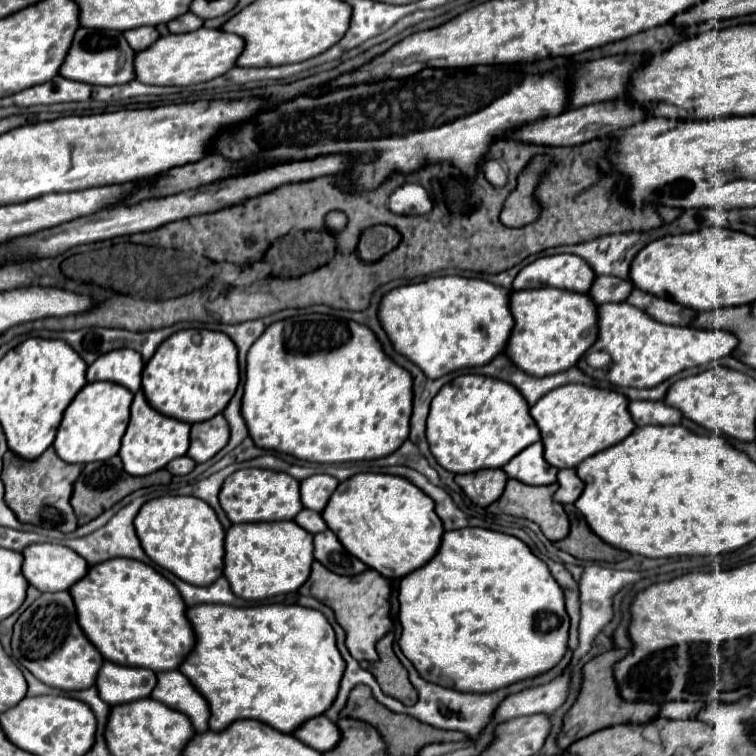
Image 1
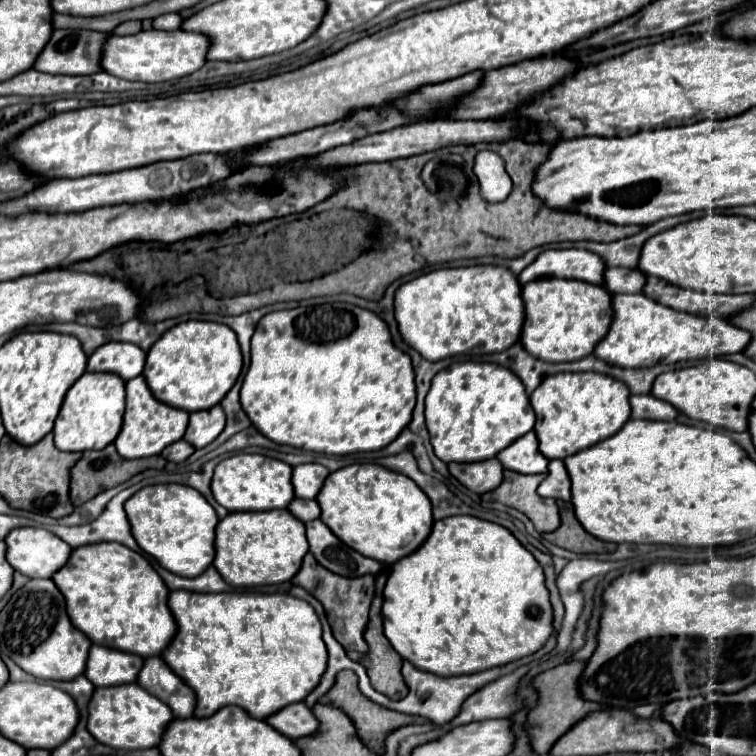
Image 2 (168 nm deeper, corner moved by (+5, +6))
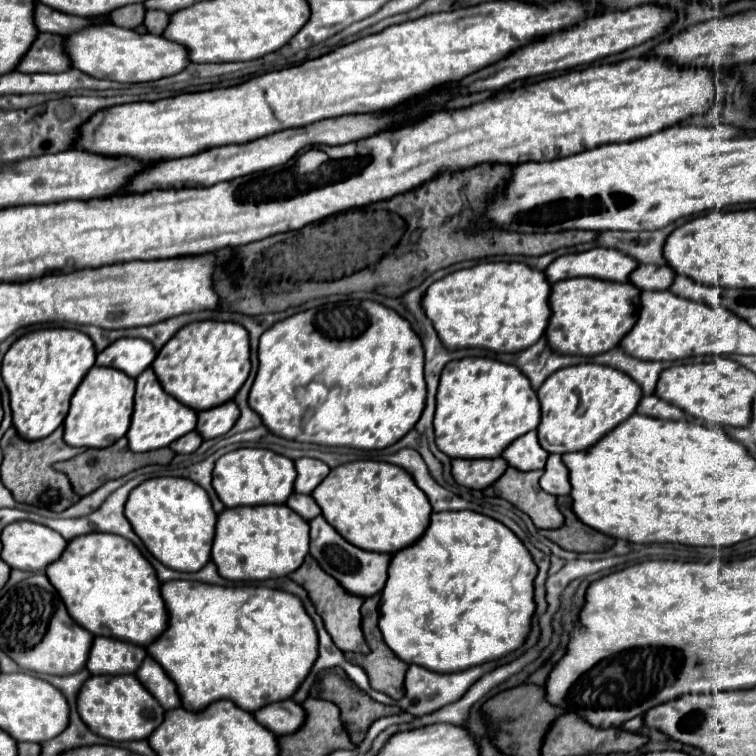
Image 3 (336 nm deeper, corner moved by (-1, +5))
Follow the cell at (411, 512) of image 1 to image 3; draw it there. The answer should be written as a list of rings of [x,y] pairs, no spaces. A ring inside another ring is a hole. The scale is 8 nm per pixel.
[[[358,460],[334,468],[312,492],[322,508],[322,516],[350,544],[370,550],[396,554],[420,540],[430,524],[432,506],[428,496],[416,486],[414,478],[400,466],[374,460]]]

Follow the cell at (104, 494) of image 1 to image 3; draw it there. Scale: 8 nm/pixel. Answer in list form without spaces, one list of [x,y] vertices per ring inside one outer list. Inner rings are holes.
[[[120,438],[116,444],[108,446],[108,448],[102,448],[102,450],[96,450],[96,448],[90,448],[70,460],[64,460],[64,462],[58,462],[56,464],[56,470],[64,472],[68,478],[70,478],[70,484],[74,488],[74,492],[78,496],[88,496],[92,494],[94,490],[98,490],[104,482],[108,480],[116,480],[136,468],[142,468],[146,464],[168,464],[170,460],[174,458],[174,452],[170,448],[162,448],[162,450],[156,450],[156,452],[146,452],[146,454],[134,454],[130,448],[128,448],[128,440],[126,438]]]

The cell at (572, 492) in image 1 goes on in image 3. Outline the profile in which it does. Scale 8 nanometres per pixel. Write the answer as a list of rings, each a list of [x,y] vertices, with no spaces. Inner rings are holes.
[[[550,454],[546,468],[544,468],[544,476],[540,478],[540,486],[544,492],[548,492],[552,496],[570,494],[572,486],[570,486],[570,478],[568,478],[568,468],[564,466],[564,462],[558,454]]]

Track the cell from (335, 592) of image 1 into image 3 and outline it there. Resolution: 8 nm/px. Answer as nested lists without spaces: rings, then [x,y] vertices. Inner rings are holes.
[[[306,556],[304,564],[302,564],[296,572],[292,572],[290,578],[292,578],[296,584],[300,584],[300,586],[308,592],[310,600],[312,600],[314,606],[316,606],[316,612],[318,612],[318,614],[322,616],[322,620],[324,620],[324,626],[326,626],[328,634],[332,636],[334,644],[336,644],[342,652],[362,652],[362,654],[368,654],[368,644],[366,644],[364,634],[362,634],[362,628],[360,628],[360,620],[362,620],[360,608],[362,608],[362,604],[364,604],[364,598],[362,598],[362,596],[356,596],[356,594],[346,592],[330,574],[326,574],[326,572],[320,568],[320,564],[318,564],[312,556]]]

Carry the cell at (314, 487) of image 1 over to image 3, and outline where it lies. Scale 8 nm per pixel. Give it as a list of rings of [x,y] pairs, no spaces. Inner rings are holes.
[[[298,458],[296,462],[296,482],[294,482],[294,492],[300,494],[312,494],[314,488],[328,476],[330,468],[316,458]]]

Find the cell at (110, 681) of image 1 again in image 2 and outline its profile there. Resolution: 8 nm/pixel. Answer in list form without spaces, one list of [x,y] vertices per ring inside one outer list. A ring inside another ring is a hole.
[[[92,645],[86,661],[84,675],[96,687],[112,687],[122,683],[134,683],[144,659],[140,655],[130,655],[118,649]]]

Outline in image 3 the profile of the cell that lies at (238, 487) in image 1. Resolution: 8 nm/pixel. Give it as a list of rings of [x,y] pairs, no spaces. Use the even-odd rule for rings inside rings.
[[[238,448],[218,458],[212,486],[218,498],[228,506],[256,506],[256,504],[286,504],[294,492],[296,470],[294,462],[266,448]]]

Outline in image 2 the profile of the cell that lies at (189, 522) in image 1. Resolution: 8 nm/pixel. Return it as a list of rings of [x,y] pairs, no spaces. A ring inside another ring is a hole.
[[[150,485],[136,491],[124,503],[134,539],[142,551],[152,555],[164,569],[178,573],[182,577],[200,575],[214,559],[214,529],[218,525],[218,515],[188,485]]]

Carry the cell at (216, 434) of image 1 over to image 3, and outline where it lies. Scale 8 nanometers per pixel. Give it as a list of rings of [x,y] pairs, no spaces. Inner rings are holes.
[[[226,402],[222,406],[198,412],[196,432],[204,440],[212,440],[212,438],[224,436],[234,426],[238,416],[240,416],[240,410],[238,410],[238,406],[234,402]]]

